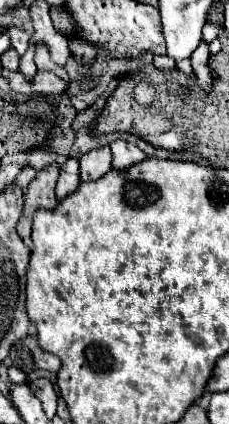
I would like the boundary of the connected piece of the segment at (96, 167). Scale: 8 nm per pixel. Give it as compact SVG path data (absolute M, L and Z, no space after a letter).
M105 145L87 151L85 155L81 155L79 163L81 163L81 181L101 179L105 173L111 171L111 149Z

